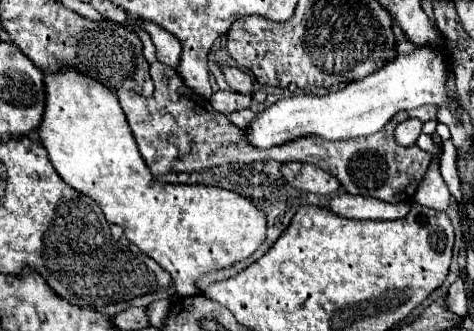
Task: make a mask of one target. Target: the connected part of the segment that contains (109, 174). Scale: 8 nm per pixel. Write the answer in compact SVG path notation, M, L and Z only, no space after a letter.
M60 70L58 74L44 74L46 78L46 114L40 124L40 140L46 148L52 166L74 190L90 196L102 208L110 224L124 228L126 238L140 248L142 254L162 264L174 278L176 292L180 296L194 296L196 280L204 274L212 274L234 266L248 258L266 238L264 214L246 202L240 194L210 188L202 184L166 184L152 176L148 166L138 154L132 130L116 96L98 86L92 78L78 74L76 70Z

